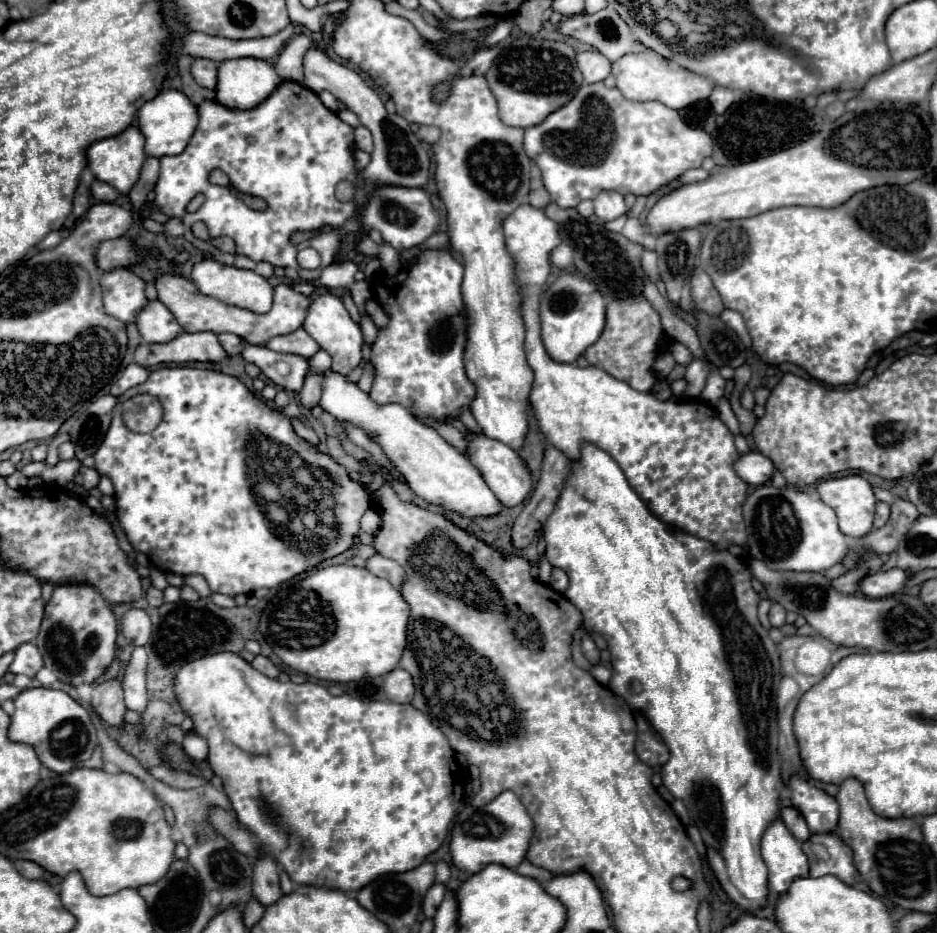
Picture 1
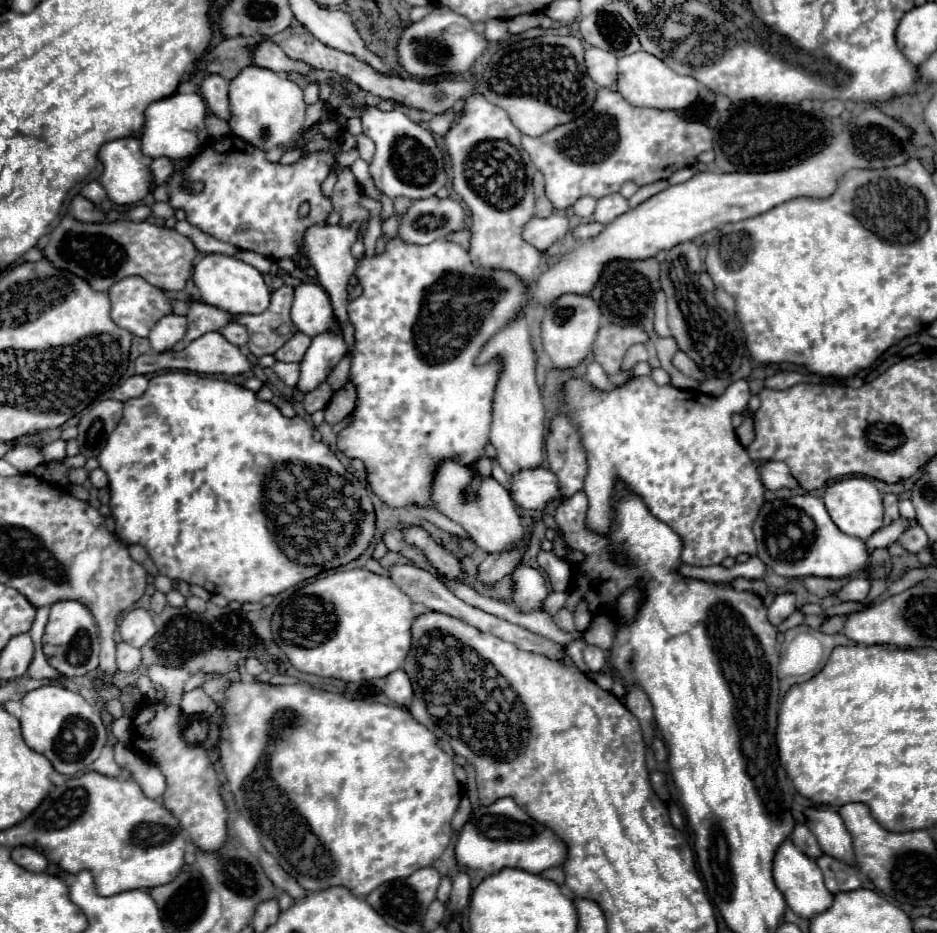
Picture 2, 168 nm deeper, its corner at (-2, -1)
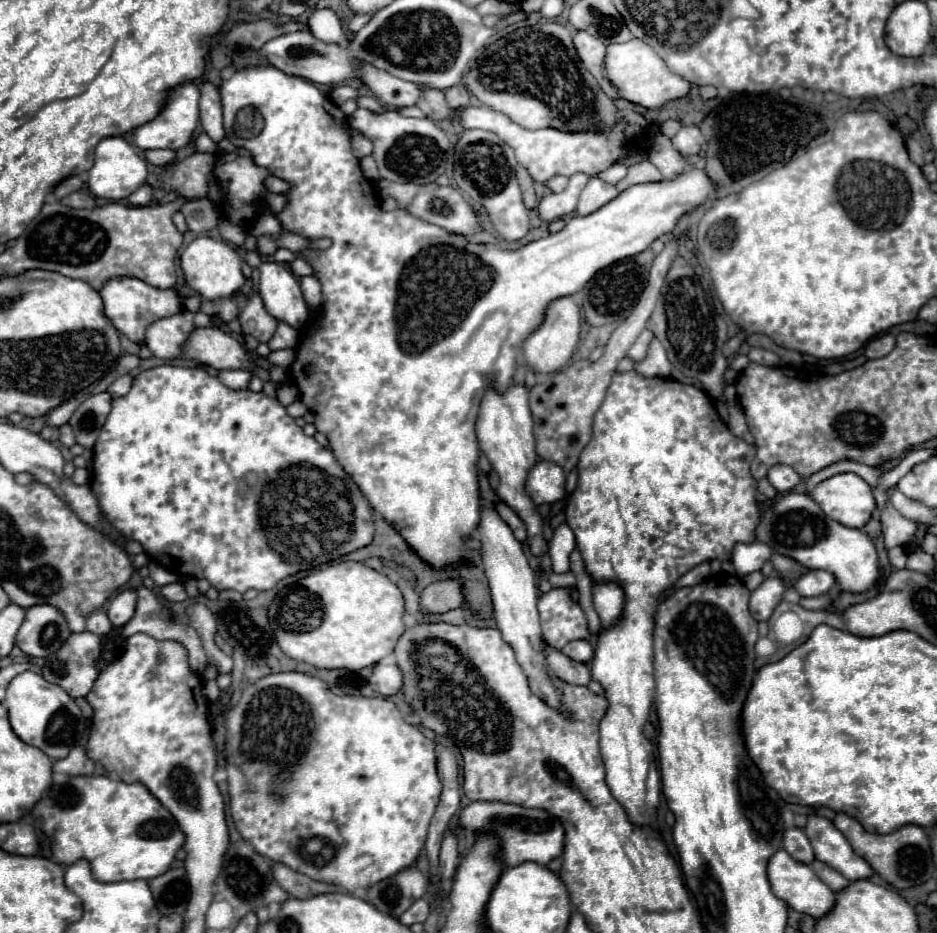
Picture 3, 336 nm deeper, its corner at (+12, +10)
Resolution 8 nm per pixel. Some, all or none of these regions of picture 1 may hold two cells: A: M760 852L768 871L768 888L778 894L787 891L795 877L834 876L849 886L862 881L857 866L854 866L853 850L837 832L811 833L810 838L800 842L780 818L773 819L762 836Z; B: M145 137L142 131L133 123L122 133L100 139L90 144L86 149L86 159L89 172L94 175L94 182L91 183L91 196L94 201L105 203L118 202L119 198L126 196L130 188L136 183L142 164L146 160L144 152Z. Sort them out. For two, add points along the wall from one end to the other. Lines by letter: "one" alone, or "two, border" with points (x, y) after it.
A: two, border (801, 842), (800, 846), (805, 854), (809, 875)
B: two, border (95, 179), (98, 178), (108, 182), (122, 195)

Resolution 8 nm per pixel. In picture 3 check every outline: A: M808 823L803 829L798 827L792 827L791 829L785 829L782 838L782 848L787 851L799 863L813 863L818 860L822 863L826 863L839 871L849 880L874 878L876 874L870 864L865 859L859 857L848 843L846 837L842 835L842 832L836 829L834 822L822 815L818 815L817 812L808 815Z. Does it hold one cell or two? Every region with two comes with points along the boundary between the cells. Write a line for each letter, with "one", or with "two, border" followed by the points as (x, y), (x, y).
A: two, border (804, 828), (803, 831), (811, 845), (815, 859)

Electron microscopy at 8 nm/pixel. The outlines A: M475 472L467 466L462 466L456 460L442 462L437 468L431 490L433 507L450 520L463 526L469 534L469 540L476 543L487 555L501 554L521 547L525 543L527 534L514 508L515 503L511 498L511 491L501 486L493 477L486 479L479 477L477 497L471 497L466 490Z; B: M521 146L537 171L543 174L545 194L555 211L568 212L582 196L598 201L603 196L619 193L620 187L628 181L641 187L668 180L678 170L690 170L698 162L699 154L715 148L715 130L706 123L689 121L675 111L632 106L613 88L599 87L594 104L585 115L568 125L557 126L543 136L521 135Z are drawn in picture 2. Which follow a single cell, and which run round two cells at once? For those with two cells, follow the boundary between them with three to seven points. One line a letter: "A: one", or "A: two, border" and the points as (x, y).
A: one
B: one

